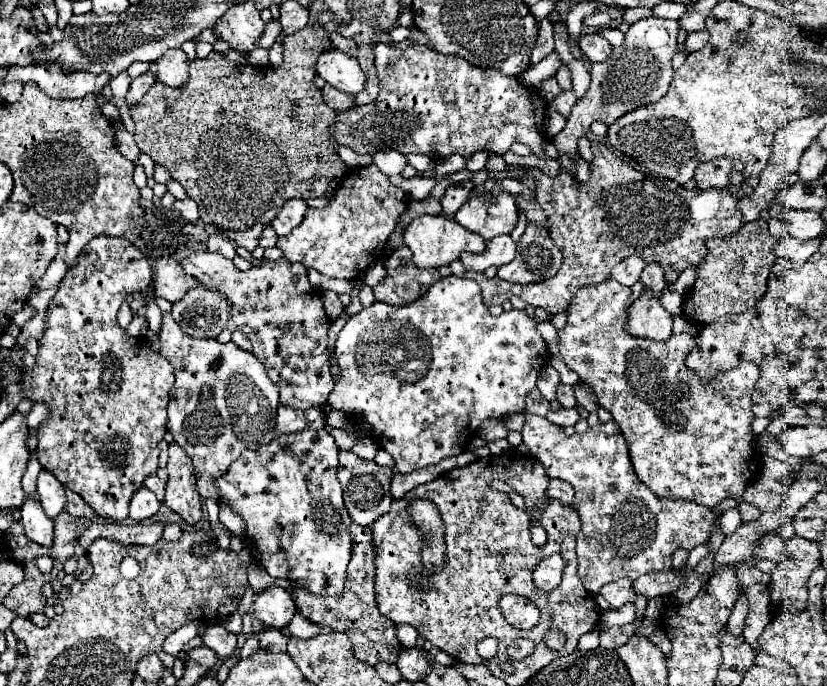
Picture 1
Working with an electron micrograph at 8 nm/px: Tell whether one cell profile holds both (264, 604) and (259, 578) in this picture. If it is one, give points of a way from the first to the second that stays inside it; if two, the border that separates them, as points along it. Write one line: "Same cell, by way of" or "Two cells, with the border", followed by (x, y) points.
Two cells, with the border (256, 594), (262, 593), (263, 591), (269, 589), (269, 587), (280, 586), (286, 588), (286, 590), (289, 590), (291, 592)

